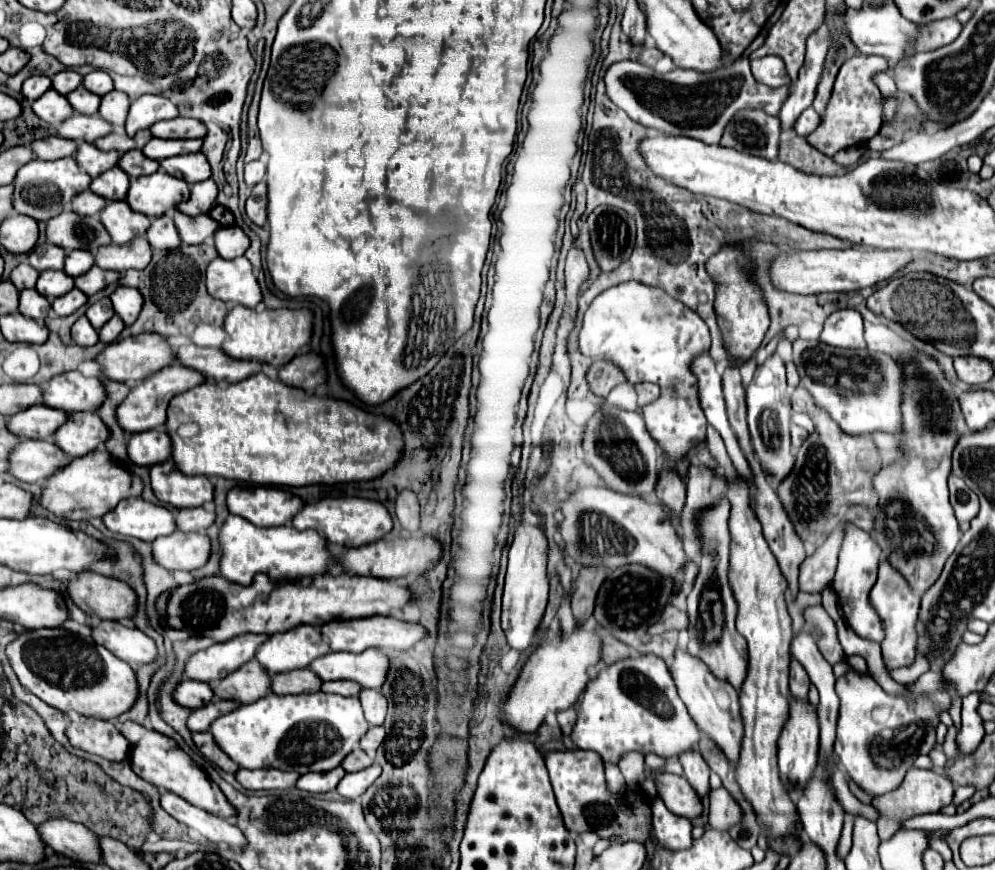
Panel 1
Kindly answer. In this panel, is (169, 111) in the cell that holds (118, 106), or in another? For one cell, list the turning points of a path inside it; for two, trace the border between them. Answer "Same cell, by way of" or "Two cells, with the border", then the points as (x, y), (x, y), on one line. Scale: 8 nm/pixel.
Two cells, with the border (124, 130), (131, 100)

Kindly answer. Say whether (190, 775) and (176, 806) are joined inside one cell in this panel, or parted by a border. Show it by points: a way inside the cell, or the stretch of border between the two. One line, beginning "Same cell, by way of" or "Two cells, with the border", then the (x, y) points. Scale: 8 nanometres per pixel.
Two cells, with the border (159, 790), (171, 791), (188, 801), (188, 803), (200, 809), (205, 809), (208, 813), (212, 813), (212, 815), (219, 815), (224, 819), (234, 821)

